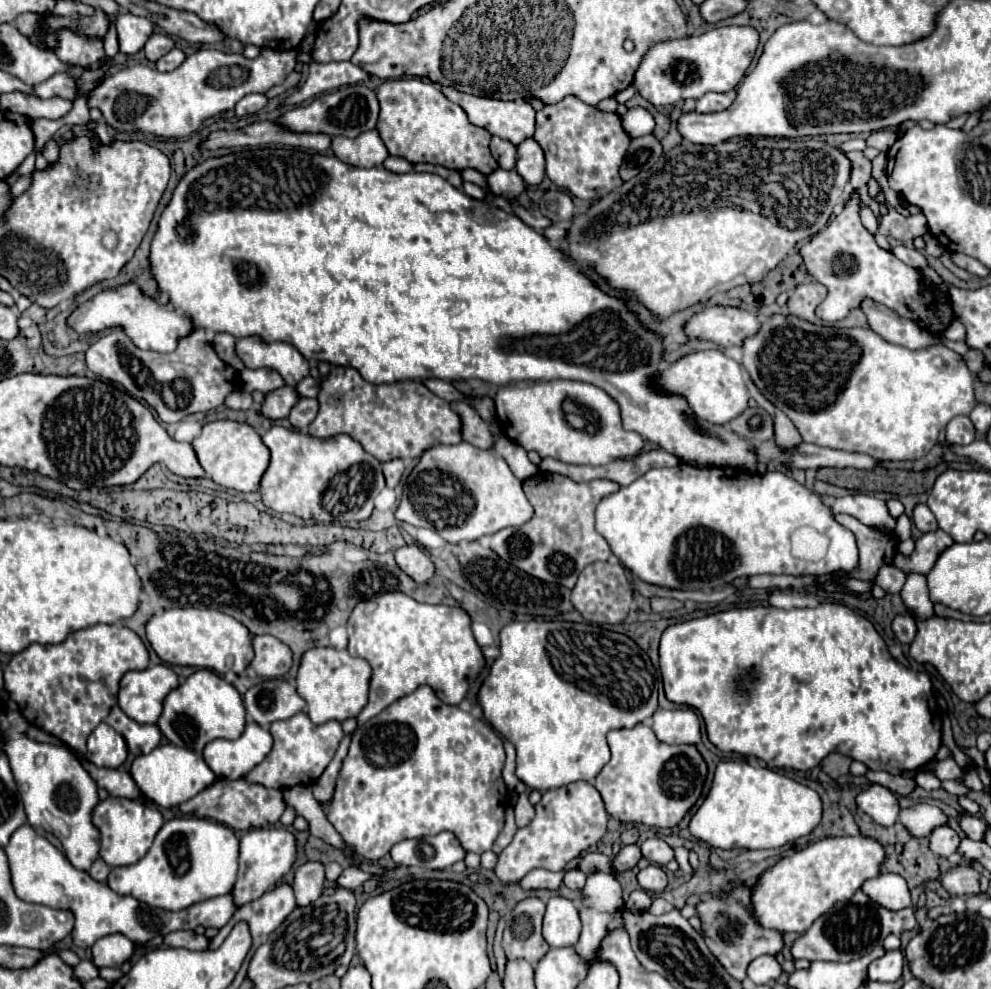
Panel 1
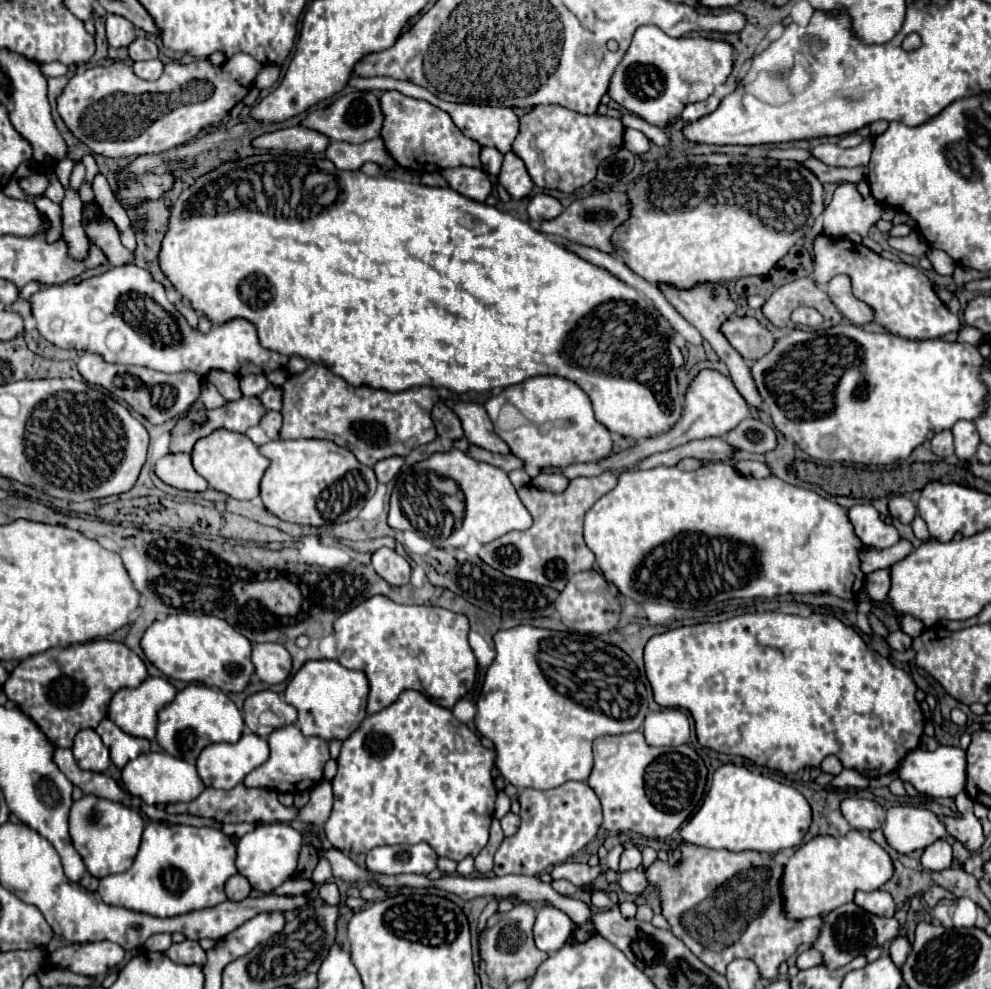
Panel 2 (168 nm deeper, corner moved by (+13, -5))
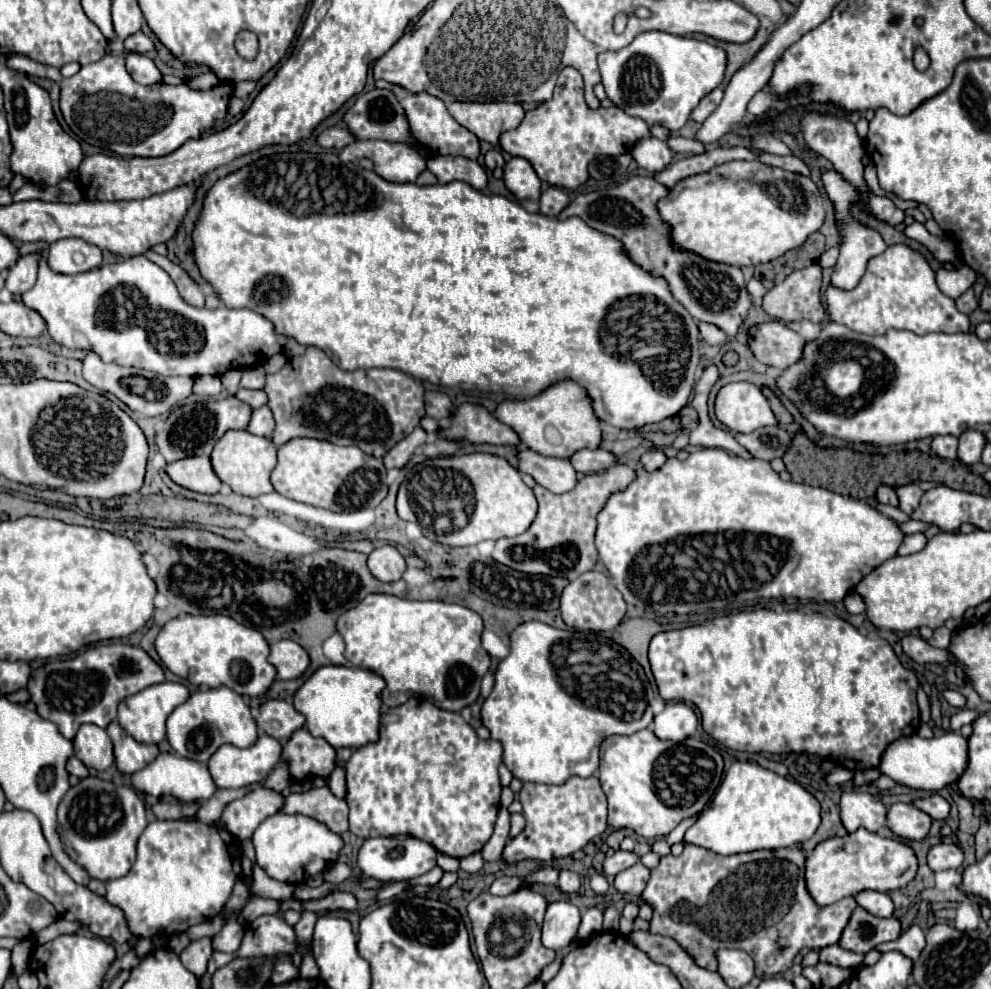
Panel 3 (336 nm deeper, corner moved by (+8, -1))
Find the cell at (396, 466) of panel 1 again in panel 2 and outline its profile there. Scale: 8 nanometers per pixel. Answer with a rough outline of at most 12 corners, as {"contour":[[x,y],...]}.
{"contour":[[389,457],[375,465],[379,483],[389,483],[401,469],[403,457]]}

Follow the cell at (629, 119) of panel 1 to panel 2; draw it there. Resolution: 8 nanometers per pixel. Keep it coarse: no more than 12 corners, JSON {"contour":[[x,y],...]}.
{"contour":[[625,129],[623,145],[635,155],[649,151],[649,139],[637,129]]}

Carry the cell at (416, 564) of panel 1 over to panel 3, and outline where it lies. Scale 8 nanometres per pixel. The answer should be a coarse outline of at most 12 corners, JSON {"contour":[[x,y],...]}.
{"contour":[[392,545],[368,555],[368,569],[378,581],[398,581],[404,557]]}

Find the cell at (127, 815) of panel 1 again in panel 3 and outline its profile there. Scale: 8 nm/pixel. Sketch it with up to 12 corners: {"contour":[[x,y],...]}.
{"contour":[[80,779],[58,825],[92,879],[130,871],[146,807],[134,789]]}

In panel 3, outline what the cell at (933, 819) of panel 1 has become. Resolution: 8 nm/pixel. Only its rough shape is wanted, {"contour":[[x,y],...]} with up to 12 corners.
{"contour":[[910,803],[888,809],[888,827],[902,839],[920,841],[930,815]]}

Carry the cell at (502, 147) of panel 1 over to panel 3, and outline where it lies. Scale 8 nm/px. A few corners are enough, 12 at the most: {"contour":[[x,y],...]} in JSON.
{"contour":[[490,149],[484,163],[490,171],[504,167],[500,149]]}

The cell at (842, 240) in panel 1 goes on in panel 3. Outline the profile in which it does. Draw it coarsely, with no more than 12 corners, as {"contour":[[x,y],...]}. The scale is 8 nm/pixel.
{"contour":[[890,245],[826,313],[864,335],[968,333],[920,251]]}

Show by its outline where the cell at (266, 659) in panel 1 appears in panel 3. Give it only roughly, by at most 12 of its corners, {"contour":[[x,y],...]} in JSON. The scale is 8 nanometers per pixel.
{"contour":[[290,639],[270,645],[278,679],[296,679],[310,665]]}

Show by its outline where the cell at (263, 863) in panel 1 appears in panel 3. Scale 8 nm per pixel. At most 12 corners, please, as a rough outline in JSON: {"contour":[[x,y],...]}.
{"contour":[[276,813],[252,835],[256,863],[298,885],[344,841],[306,815]]}

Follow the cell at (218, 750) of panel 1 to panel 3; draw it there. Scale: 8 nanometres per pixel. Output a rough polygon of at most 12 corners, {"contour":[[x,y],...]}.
{"contour":[[260,735],[246,749],[222,745],[208,769],[218,787],[264,783],[282,743]]}

